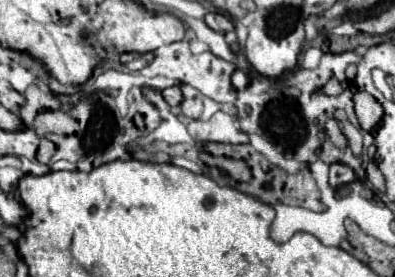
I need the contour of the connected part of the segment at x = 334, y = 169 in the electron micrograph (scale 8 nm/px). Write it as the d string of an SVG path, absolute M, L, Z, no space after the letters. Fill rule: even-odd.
M333 163L329 167L329 183L333 187L341 187L345 183L351 183L353 179L355 179L355 173L353 173L353 169L349 165L345 165L345 163Z

